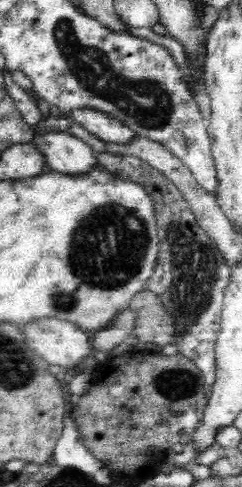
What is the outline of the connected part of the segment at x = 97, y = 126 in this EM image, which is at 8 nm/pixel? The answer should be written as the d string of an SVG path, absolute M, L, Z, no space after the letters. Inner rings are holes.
M71 109L71 120L81 124L87 132L98 139L115 144L127 144L134 137L134 132L125 126L120 120L109 117L107 113L101 113L95 109Z

